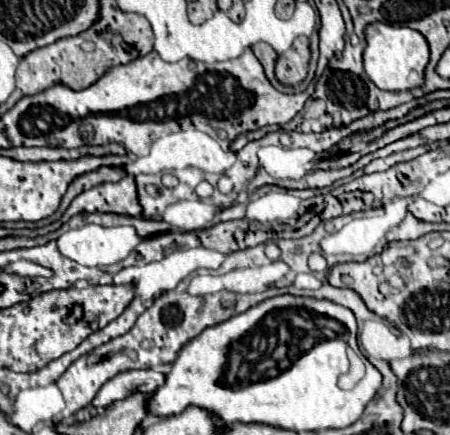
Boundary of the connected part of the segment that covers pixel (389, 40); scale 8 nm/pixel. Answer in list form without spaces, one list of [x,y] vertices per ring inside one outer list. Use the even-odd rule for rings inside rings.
[[[373,22],[373,24],[367,24],[365,28],[365,40],[367,40],[367,46],[363,50],[363,70],[375,86],[391,92],[421,86],[423,70],[429,62],[429,46],[427,46],[427,40],[417,30],[407,26]]]

